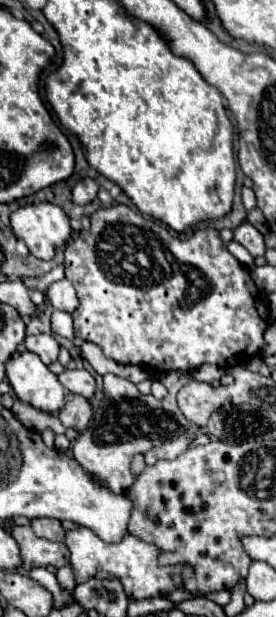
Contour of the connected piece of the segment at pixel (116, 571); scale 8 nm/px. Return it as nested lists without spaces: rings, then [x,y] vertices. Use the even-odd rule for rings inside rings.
[[[79,528],[73,532],[67,532],[65,544],[71,552],[71,566],[75,570],[77,582],[85,582],[91,576],[99,578],[121,578],[125,592],[133,598],[157,598],[161,594],[171,594],[183,586],[183,570],[187,568],[185,562],[181,564],[169,564],[159,566],[159,554],[161,550],[153,544],[147,544],[139,540],[137,536],[127,536],[119,544],[107,544],[97,534],[93,534],[87,528]]]

